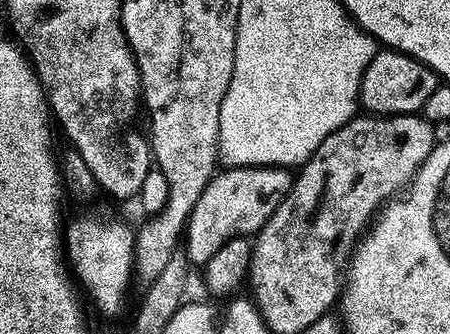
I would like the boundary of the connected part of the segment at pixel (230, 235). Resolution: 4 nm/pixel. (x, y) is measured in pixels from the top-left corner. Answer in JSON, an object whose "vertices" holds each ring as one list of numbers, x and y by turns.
{"vertices":[[249,165,226,167,215,172,208,187,204,187,204,195,196,199,196,207,192,207,192,215,186,223,184,252,187,262,191,266,205,267,208,259,212,259,226,241,257,234,288,195,291,184,292,173,286,167]]}

